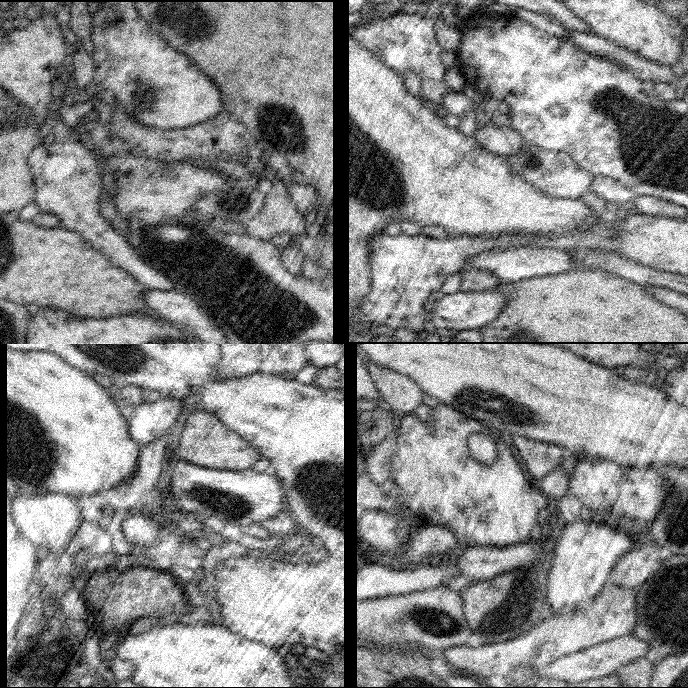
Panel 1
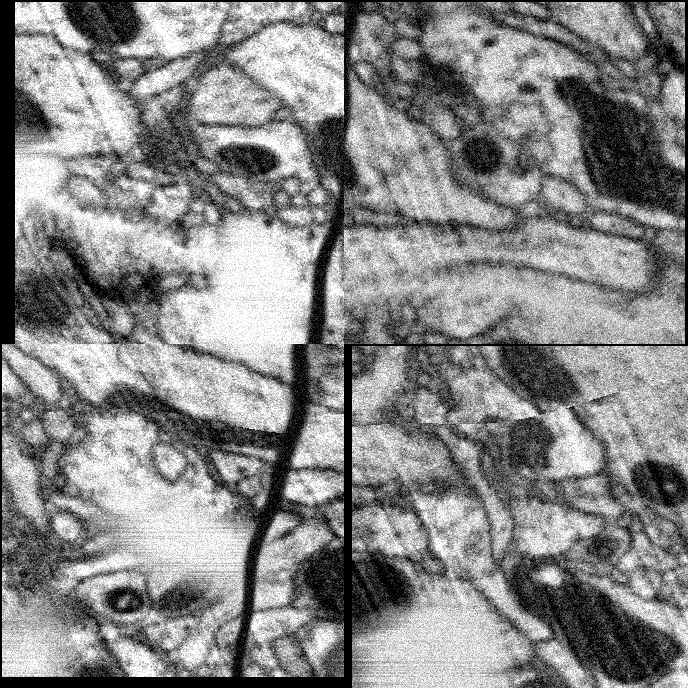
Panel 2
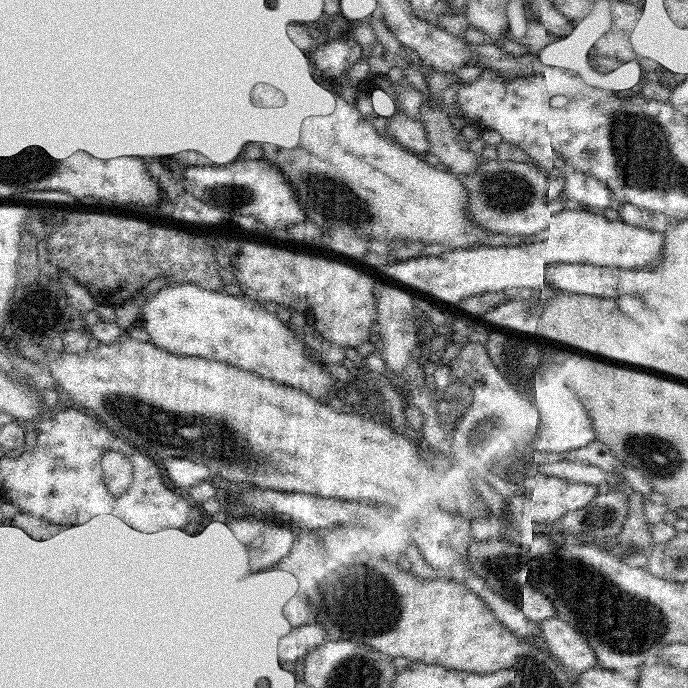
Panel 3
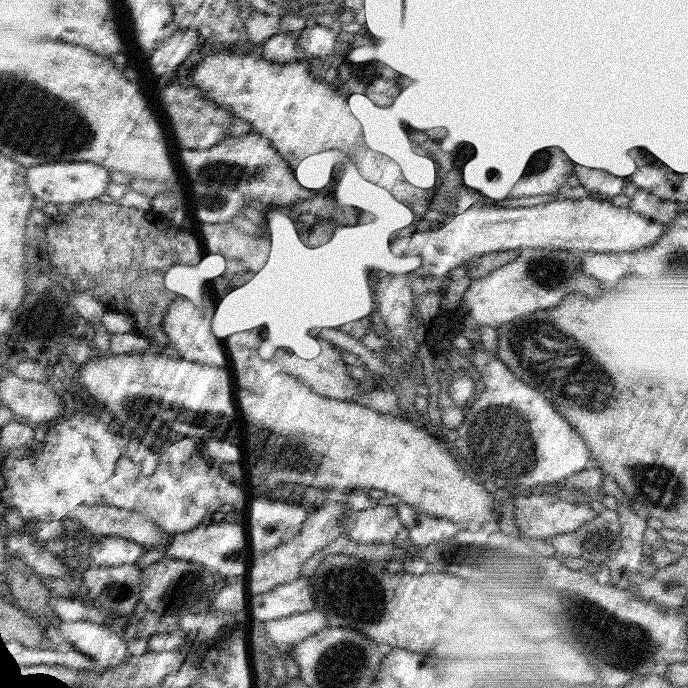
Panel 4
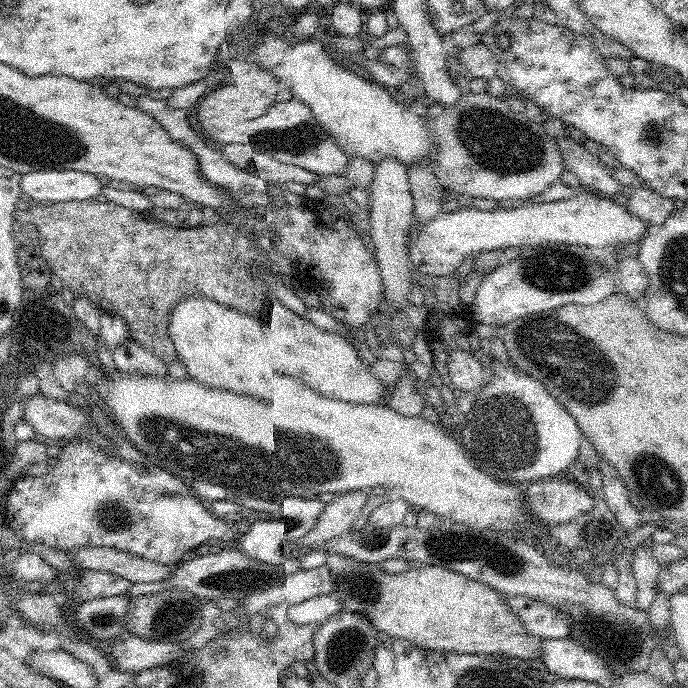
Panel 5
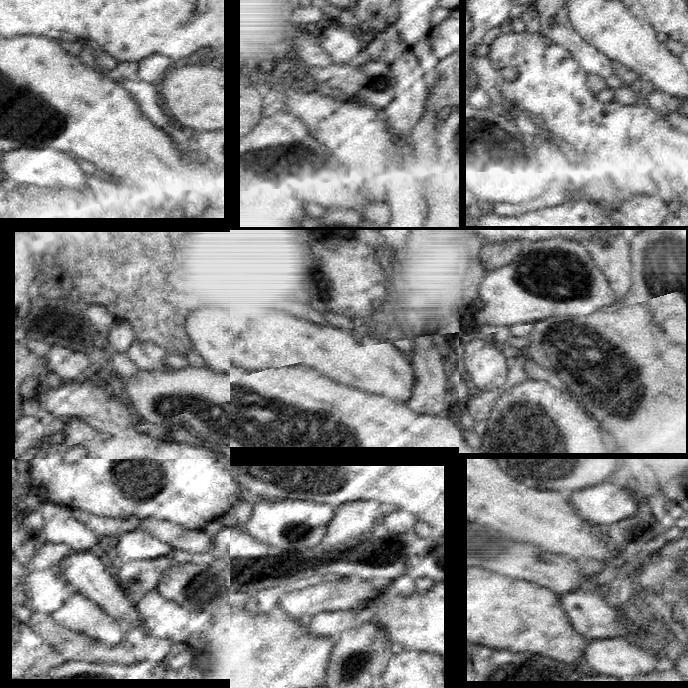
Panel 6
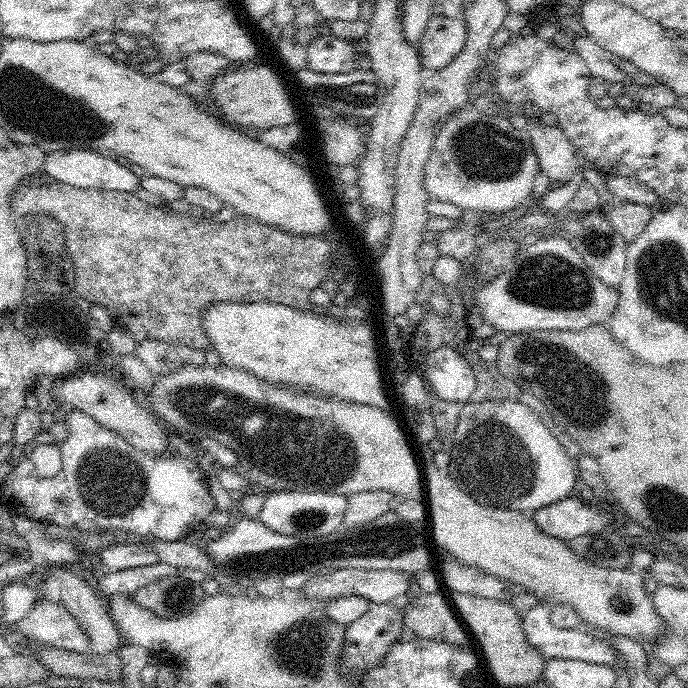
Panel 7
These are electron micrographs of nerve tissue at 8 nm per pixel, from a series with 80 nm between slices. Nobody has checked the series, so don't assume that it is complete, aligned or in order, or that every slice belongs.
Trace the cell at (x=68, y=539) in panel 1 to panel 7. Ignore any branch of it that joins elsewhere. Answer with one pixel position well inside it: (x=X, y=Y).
(x=83, y=170)

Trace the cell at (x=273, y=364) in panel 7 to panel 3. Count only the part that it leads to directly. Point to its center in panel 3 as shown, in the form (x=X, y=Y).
(x=182, y=319)

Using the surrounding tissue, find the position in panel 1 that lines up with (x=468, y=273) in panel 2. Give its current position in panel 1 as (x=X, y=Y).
(x=508, y=262)

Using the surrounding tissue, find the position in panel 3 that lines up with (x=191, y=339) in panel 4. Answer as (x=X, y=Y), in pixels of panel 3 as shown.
(x=182, y=334)

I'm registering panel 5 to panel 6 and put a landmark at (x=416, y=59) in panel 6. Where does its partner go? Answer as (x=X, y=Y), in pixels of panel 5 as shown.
(x=417, y=42)

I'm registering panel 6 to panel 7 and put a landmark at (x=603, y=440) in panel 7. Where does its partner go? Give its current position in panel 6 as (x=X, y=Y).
(x=635, y=424)

